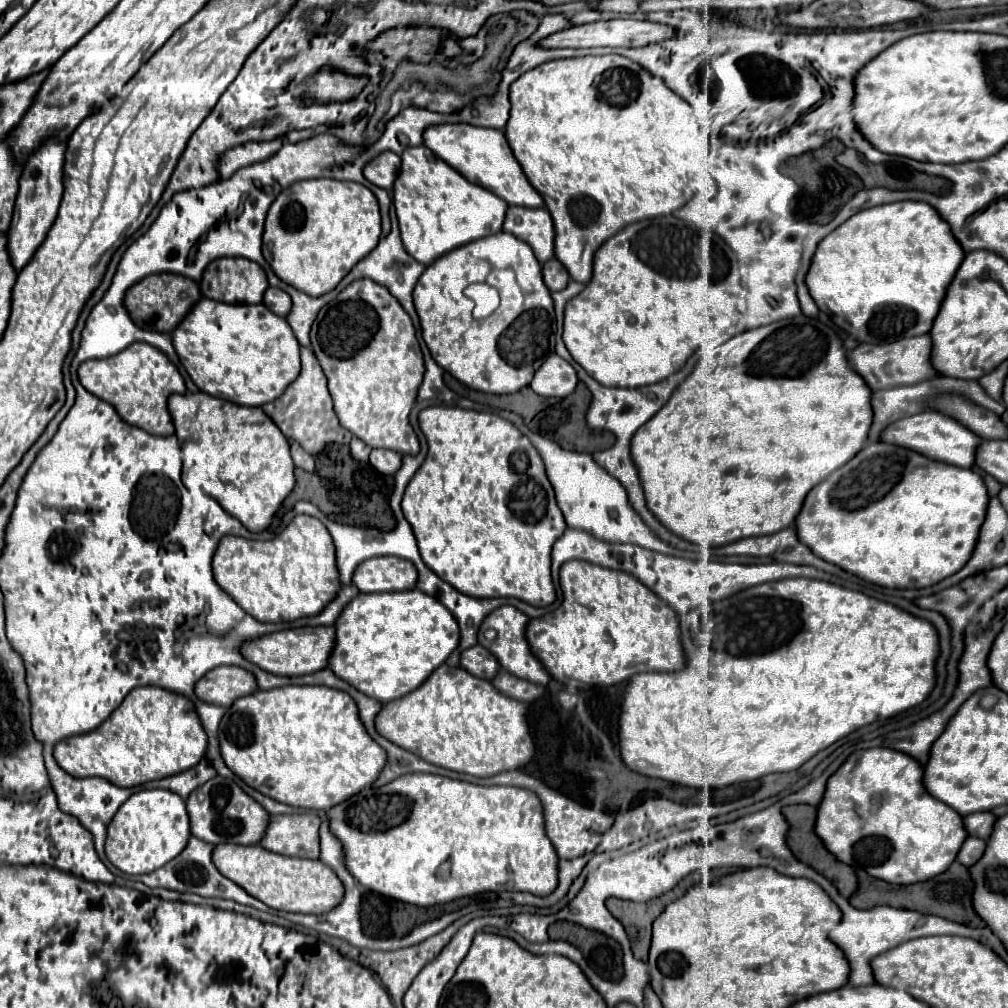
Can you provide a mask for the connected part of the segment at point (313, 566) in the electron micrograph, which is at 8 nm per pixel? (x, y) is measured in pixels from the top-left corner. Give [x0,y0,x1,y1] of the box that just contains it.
[213,515,341,623]

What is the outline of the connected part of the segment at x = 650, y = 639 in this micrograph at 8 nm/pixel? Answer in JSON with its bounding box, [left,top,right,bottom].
[527,561,687,689]

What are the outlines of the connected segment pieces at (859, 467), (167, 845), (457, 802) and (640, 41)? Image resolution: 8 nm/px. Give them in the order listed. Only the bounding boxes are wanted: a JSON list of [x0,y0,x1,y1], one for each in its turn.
[[795,441,987,589],[105,789,191,875],[327,773,559,907],[541,19,677,47]]

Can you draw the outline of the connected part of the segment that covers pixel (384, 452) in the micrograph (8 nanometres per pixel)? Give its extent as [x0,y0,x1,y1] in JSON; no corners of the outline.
[369,449,403,473]

